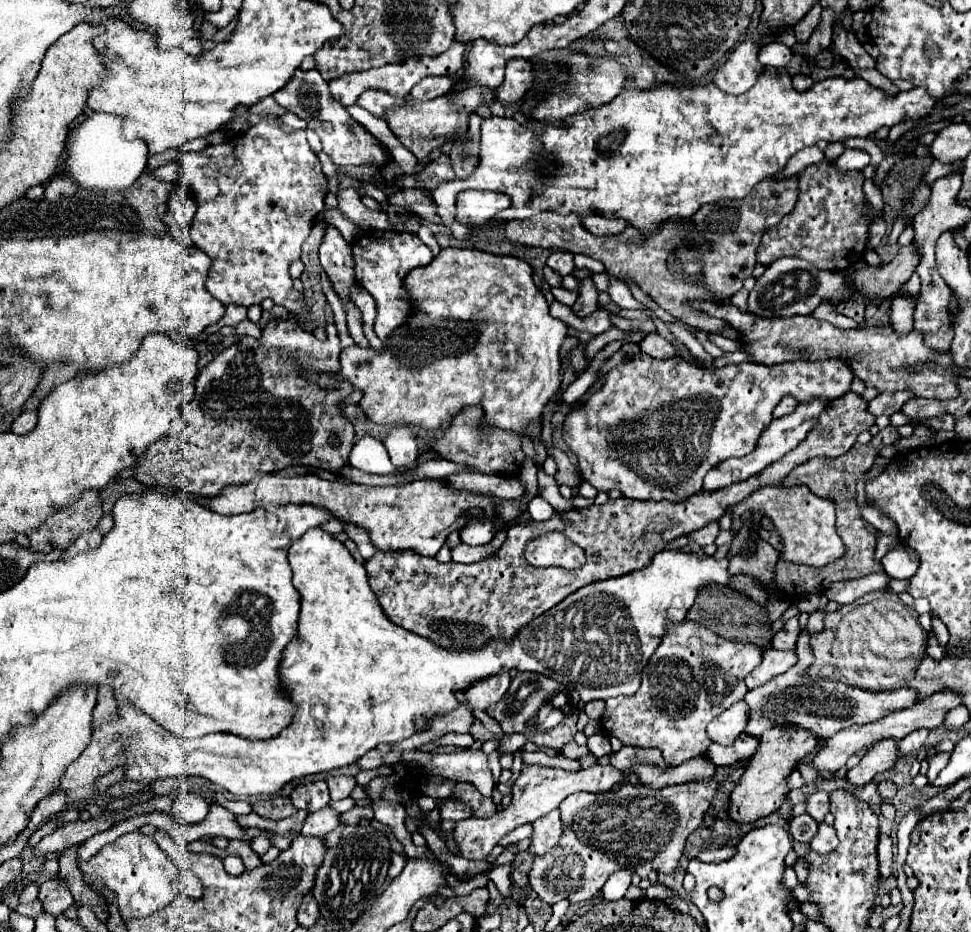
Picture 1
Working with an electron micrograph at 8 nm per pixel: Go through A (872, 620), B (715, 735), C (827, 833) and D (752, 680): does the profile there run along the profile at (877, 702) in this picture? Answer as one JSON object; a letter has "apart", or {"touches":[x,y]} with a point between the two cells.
{"A":{"touches":[812,663]},"B":{"touches":[748,714]},"C":"apart","D":{"touches":[777,675]}}

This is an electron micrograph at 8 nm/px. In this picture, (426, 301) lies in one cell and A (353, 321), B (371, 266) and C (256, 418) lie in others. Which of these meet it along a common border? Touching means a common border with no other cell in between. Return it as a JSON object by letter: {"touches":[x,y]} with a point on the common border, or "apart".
{"A":{"touches":[361,346]},"B":{"touches":[408,292]},"C":{"touches":[339,362]}}

